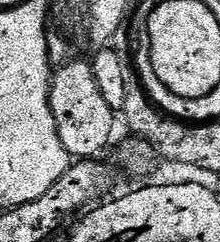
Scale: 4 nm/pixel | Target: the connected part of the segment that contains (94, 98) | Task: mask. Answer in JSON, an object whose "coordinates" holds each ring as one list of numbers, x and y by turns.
{"coordinates":[[70,59,68,64,60,65,52,73,49,86,49,105,55,114,55,126,63,146,73,158,97,158,109,144,113,136,113,116,115,110,107,106,99,86,95,86,95,74,88,59]]}

